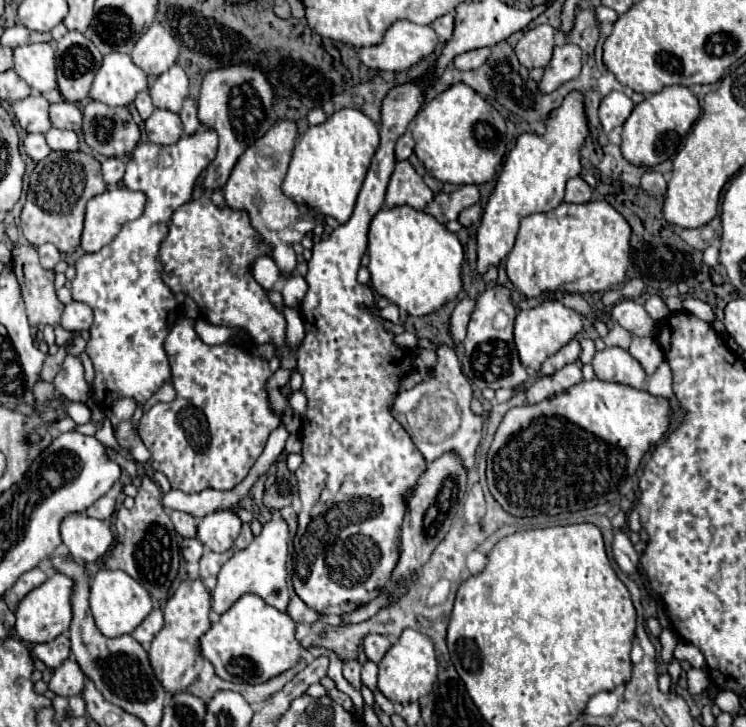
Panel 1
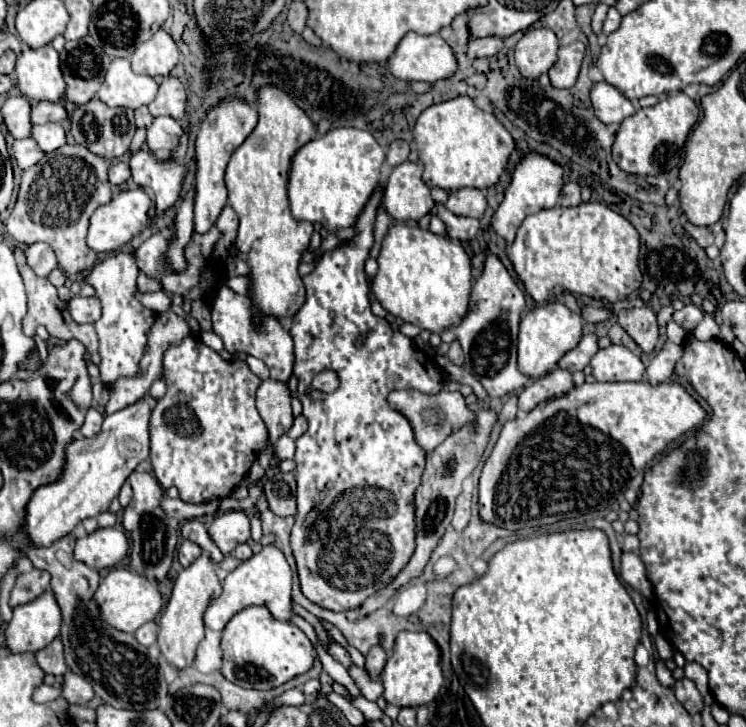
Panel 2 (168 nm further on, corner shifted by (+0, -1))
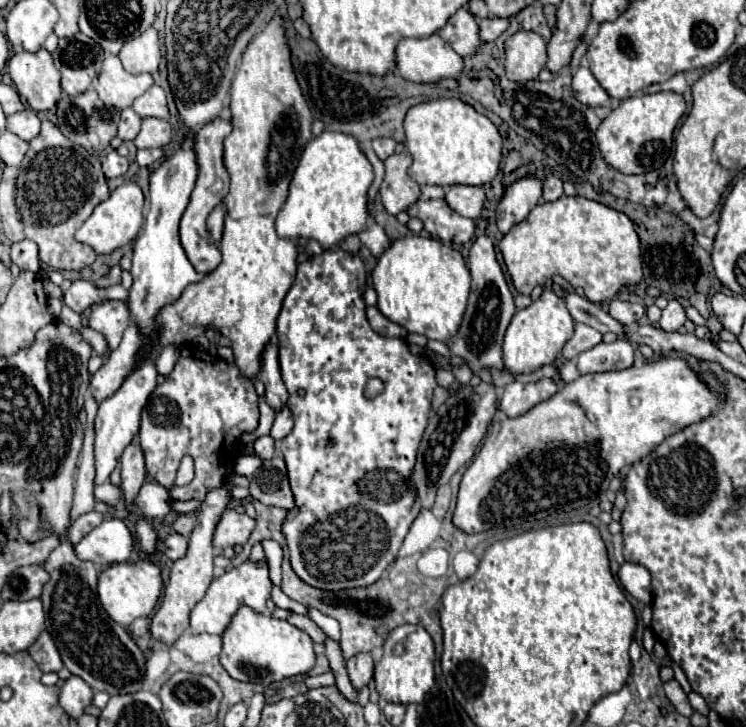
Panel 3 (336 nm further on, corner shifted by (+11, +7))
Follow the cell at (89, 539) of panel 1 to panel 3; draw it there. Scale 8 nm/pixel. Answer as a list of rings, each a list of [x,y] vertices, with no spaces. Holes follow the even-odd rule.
[[[120,519],[102,521],[74,547],[80,559],[92,561],[96,565],[124,563],[130,559],[132,549],[134,549],[132,533]]]

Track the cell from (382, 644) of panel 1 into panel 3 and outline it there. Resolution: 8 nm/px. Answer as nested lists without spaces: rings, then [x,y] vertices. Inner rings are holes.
[[[360,653],[352,659],[348,659],[346,671],[348,671],[348,677],[352,681],[352,687],[356,691],[360,691],[364,685],[368,685],[368,681],[374,675],[374,661],[372,661],[370,653]]]

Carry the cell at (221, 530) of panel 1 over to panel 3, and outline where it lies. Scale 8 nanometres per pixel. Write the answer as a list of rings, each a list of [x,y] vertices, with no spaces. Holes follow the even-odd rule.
[[[228,509],[214,533],[214,547],[224,549],[224,547],[236,547],[236,545],[244,545],[252,531],[256,527],[256,519],[248,517],[246,513],[238,515],[234,509]]]

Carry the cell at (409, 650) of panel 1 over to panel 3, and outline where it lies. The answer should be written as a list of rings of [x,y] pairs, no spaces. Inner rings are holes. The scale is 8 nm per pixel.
[[[402,625],[402,627],[396,627],[396,631],[388,635],[384,643],[384,655],[380,663],[376,665],[374,681],[376,681],[376,691],[380,693],[380,697],[390,703],[408,705],[408,703],[424,701],[424,695],[434,687],[434,641],[422,625]]]

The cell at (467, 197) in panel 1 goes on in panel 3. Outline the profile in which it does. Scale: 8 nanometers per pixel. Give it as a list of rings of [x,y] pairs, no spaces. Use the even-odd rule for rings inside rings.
[[[452,185],[446,191],[446,203],[464,217],[476,219],[482,213],[484,205],[484,187],[470,185]]]

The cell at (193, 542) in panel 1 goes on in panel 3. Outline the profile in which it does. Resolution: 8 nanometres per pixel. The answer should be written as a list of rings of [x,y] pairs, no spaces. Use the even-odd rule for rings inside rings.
[[[172,531],[168,537],[166,537],[166,555],[168,559],[176,561],[176,559],[182,559],[186,555],[186,549],[188,549],[188,537],[184,535],[178,535],[176,531]]]

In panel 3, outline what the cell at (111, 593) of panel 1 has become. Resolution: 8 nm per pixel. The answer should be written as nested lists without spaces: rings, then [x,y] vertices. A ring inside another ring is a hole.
[[[138,561],[136,563],[116,563],[106,567],[98,577],[98,597],[106,613],[120,623],[122,627],[128,627],[138,617],[152,615],[158,597],[162,591],[162,575],[160,569],[152,561]]]

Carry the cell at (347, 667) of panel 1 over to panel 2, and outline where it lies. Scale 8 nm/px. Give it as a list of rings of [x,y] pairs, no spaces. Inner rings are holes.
[[[333,643],[333,645],[329,645],[329,655],[331,655],[335,661],[339,661],[345,669],[351,667],[351,657],[349,657],[349,651],[347,651],[345,647]]]

